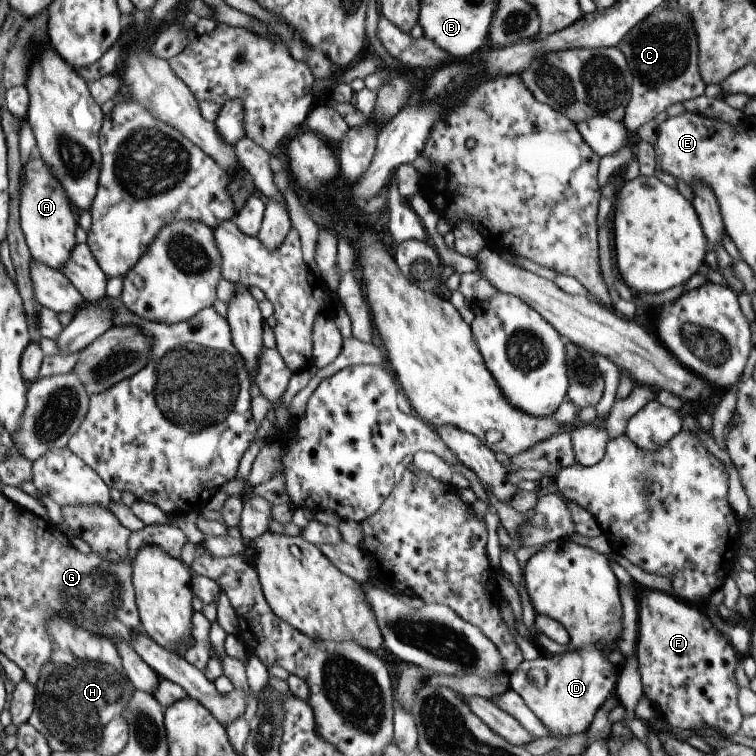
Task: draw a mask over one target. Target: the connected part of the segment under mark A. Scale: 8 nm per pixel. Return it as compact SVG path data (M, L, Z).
M35 151L30 154L22 170L18 217L25 244L31 258L59 271L75 244L73 233L78 224L73 216L71 203L61 183Z

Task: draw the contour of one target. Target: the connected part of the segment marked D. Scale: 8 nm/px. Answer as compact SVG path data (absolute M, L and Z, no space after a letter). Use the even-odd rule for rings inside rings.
M588 647L571 649L565 655L539 654L532 661L522 660L517 668L507 676L507 687L516 692L525 706L545 726L547 737L564 739L580 735L588 730L595 712L609 696L618 679L619 666L607 662L607 647ZM529 670L543 670L546 680L542 686L536 686L527 680Z

